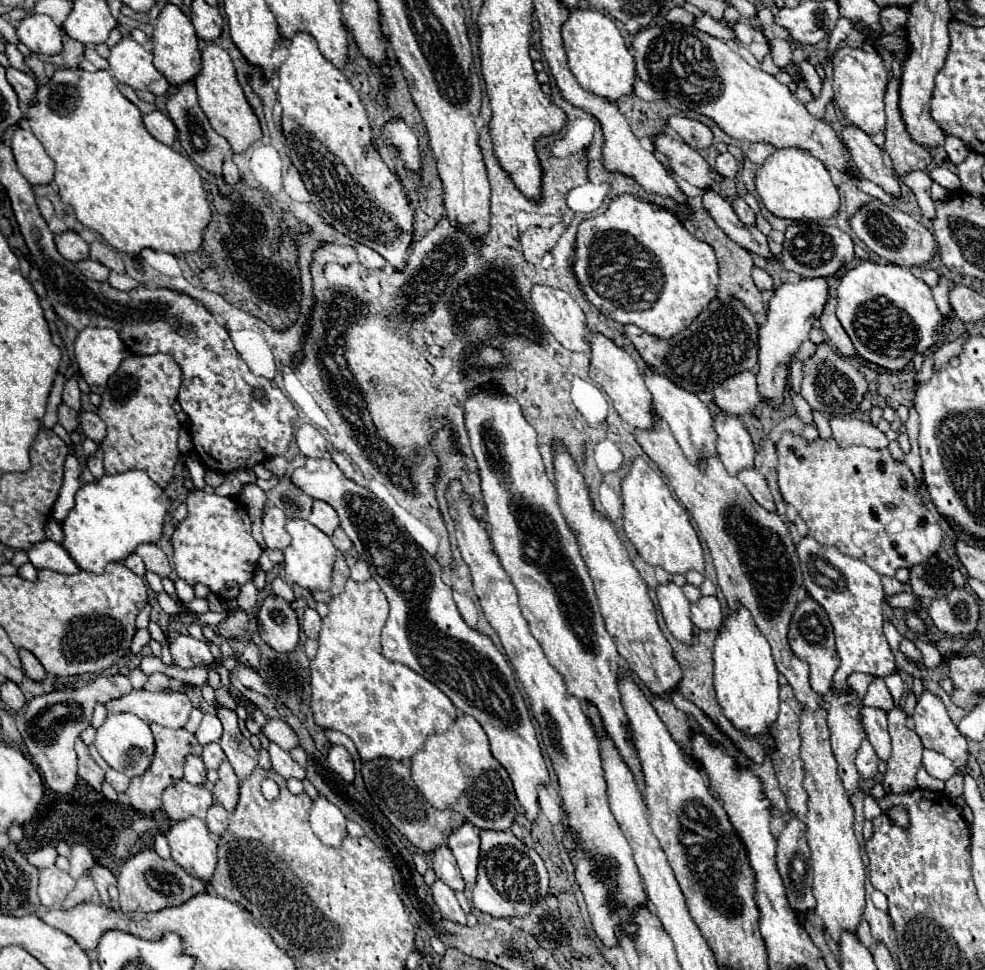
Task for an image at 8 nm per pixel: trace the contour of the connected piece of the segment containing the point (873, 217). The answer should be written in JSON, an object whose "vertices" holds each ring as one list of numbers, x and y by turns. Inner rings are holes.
{"vertices":[[870,201,862,205,852,217,850,217,850,227,856,233,856,237,872,249,876,255,884,257,886,261,902,267,914,267,914,265,924,265,932,259,936,251,936,241,932,233,920,225,916,219,912,219,908,213,902,213,894,207,884,205,882,201]]}

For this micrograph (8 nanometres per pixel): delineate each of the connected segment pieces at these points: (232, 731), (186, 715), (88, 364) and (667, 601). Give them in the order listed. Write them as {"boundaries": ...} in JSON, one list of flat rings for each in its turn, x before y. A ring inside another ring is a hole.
{"boundaries":[[[218,705,216,715,224,727,218,743,220,743,222,751,226,753,226,759,232,763,238,779,246,779,258,765,258,753,250,745,250,741,240,733,236,711,232,711,224,705]],[[132,691,130,695,124,695,118,699,118,703,110,703,108,711,122,711,122,713,134,713,148,725,158,723,170,729,180,729,190,719,192,703,186,697,186,693,176,691]],[[86,327,74,341,74,357,78,361,80,375,90,385,90,391,98,395,104,393,110,375,118,371,126,355,128,351,114,329]],[[664,583,656,587,658,605,664,615,664,621,670,633,690,645,692,643,692,621,690,621,690,601,684,597,682,589,676,583]]]}

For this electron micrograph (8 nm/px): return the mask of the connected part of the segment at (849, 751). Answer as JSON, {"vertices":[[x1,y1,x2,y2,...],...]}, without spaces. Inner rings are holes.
{"vertices":[[848,689,846,695,834,693,834,699,828,703,828,727,832,753,838,761,838,773,842,777,848,793,858,789,860,775,854,767,854,755,860,747,860,741,866,737,860,723,860,699]]}

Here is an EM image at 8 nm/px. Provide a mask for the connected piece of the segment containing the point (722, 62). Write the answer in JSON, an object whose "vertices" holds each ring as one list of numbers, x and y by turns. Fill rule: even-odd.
{"vertices":[[666,23,664,27,640,29,632,41,632,55,636,61,638,77,650,83,662,99,666,99,672,107,680,111,694,111,714,119,722,127,722,131,728,133,732,139,740,139,748,143,770,143,776,149,780,147,806,149,816,159,820,159,828,169,836,167,840,173,854,171,854,167,850,165,850,151,836,137,830,123,812,117,804,107,804,103,800,103,798,97,786,85,782,85,774,75,748,65,728,43,712,35,706,35,696,27]]}

